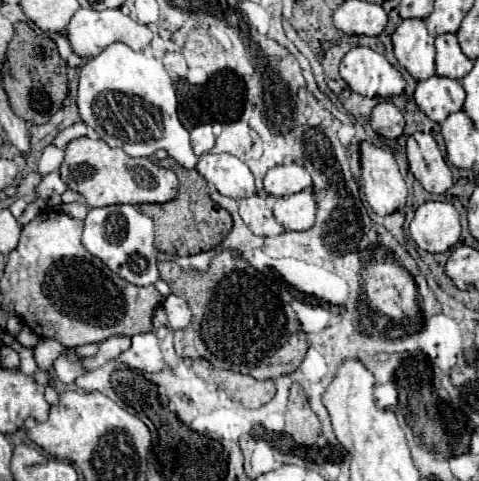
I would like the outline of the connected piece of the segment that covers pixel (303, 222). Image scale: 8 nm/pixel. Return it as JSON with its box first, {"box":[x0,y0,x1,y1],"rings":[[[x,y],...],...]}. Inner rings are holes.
{"box":[272,189,316,231],"rings":[[[304,189],[294,195],[276,197],[272,201],[274,219],[286,231],[306,231],[314,225],[316,215],[316,201],[312,189]]]}

